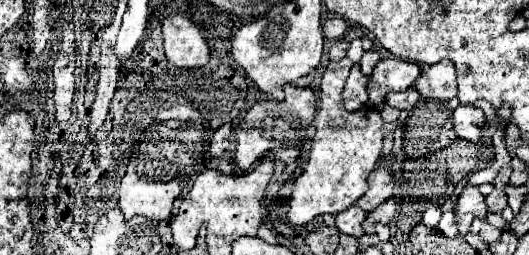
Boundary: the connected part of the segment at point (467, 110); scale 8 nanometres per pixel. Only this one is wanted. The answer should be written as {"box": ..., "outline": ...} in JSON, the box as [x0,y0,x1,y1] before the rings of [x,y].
{"box":[452,104,486,142],"outline":[[[460,104],[454,114],[452,114],[452,120],[454,120],[454,132],[458,138],[464,138],[468,142],[480,142],[480,134],[478,134],[478,128],[484,124],[486,116],[482,112],[482,108],[476,108],[472,104]]]}

